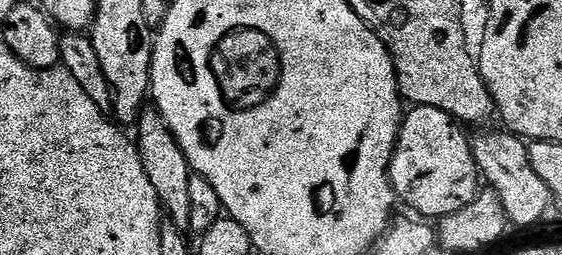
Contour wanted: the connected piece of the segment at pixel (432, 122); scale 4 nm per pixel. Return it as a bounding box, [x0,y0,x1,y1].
[390,106,481,218]

